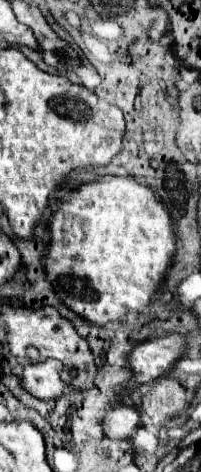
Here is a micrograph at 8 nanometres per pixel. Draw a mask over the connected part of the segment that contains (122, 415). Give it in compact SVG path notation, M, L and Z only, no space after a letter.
M117 406L107 412L103 420L105 436L111 440L129 440L139 428L139 410L135 406Z

